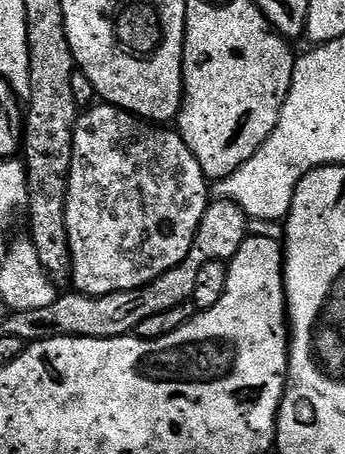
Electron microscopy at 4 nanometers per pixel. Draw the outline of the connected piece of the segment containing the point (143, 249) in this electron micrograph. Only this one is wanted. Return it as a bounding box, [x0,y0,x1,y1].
[66,106,212,295]

